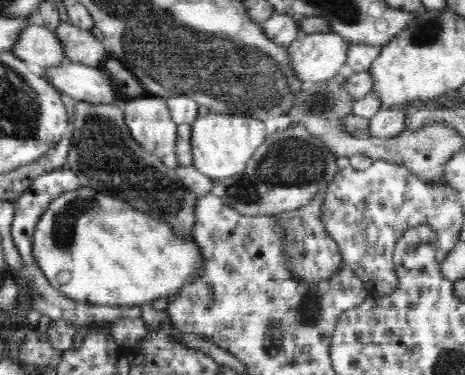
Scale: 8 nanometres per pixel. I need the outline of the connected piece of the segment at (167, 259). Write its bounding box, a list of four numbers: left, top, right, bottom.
[32,187,200,306]

